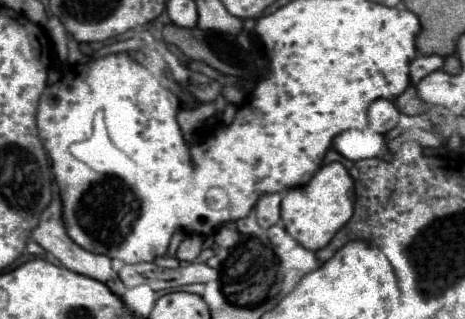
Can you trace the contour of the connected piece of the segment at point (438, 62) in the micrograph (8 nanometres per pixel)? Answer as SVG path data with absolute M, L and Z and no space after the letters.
M418 56L410 64L410 80L412 80L412 84L418 84L424 76L440 70L442 64L444 64L442 56Z

